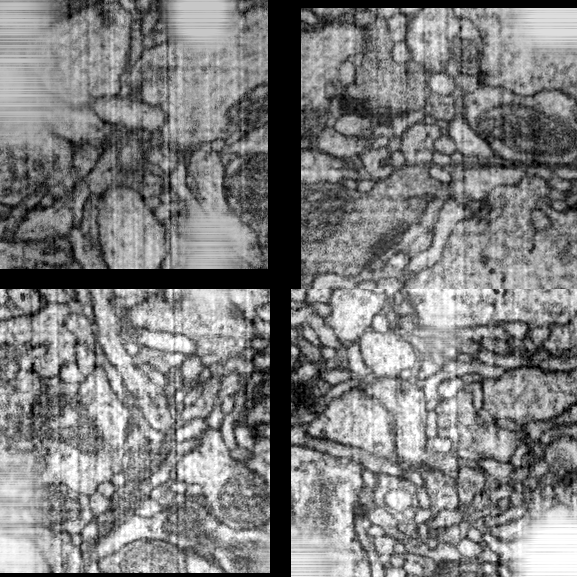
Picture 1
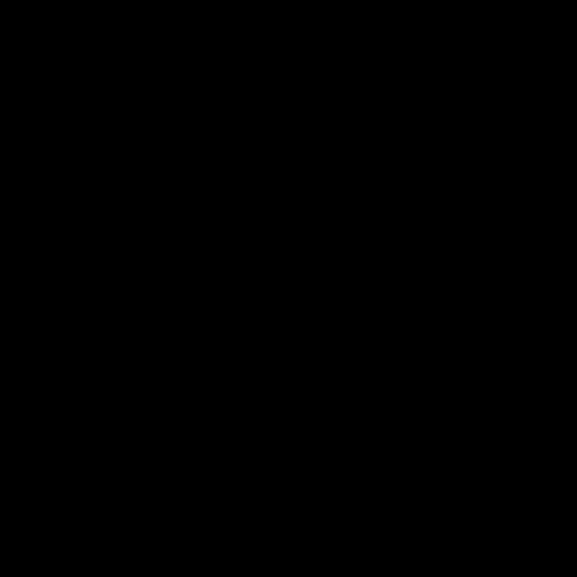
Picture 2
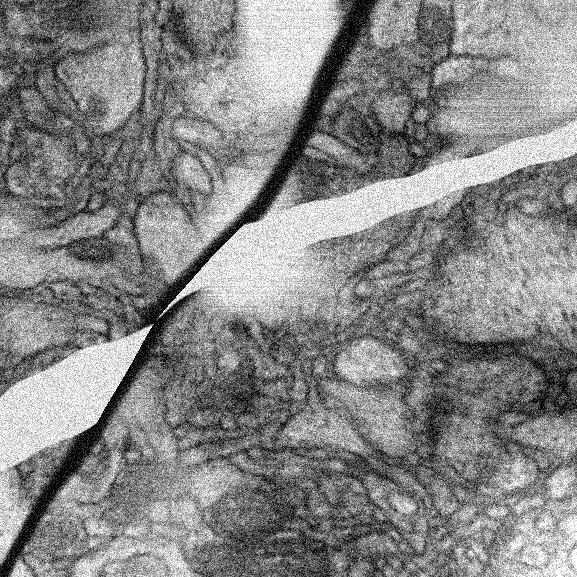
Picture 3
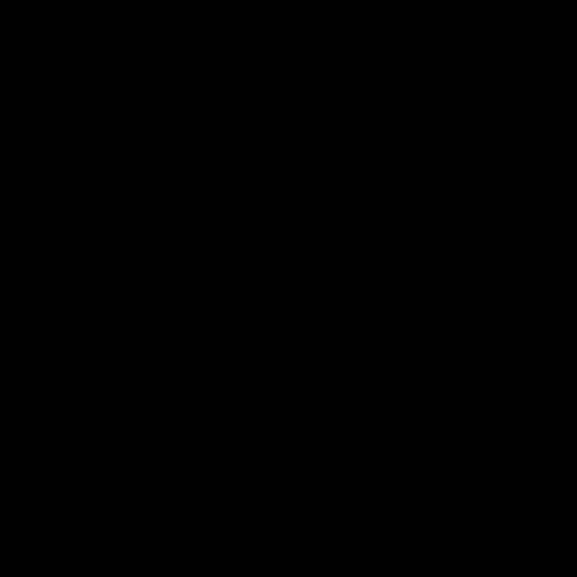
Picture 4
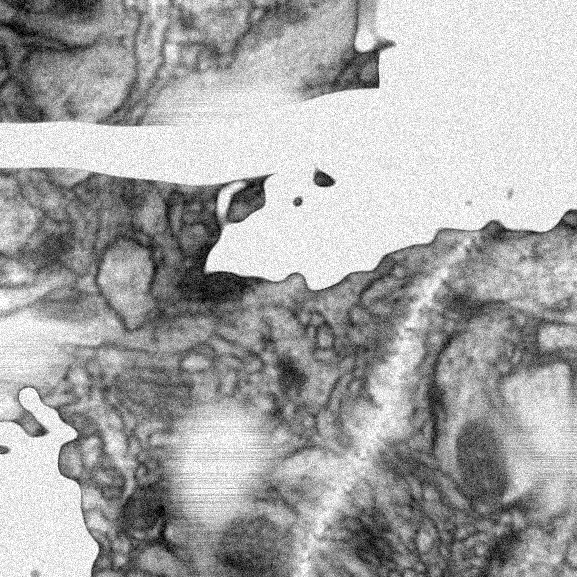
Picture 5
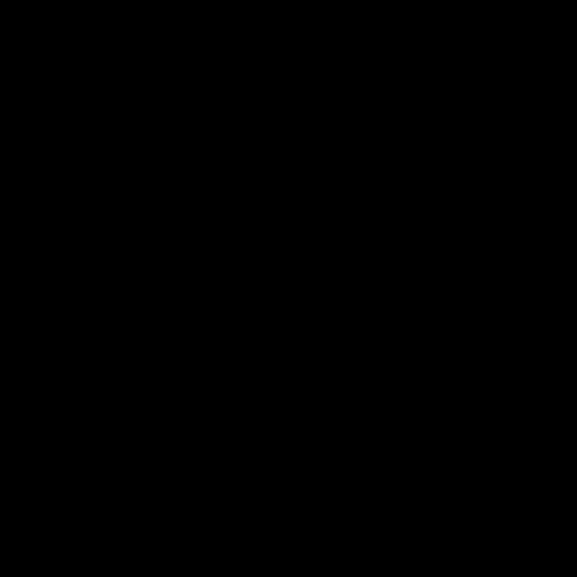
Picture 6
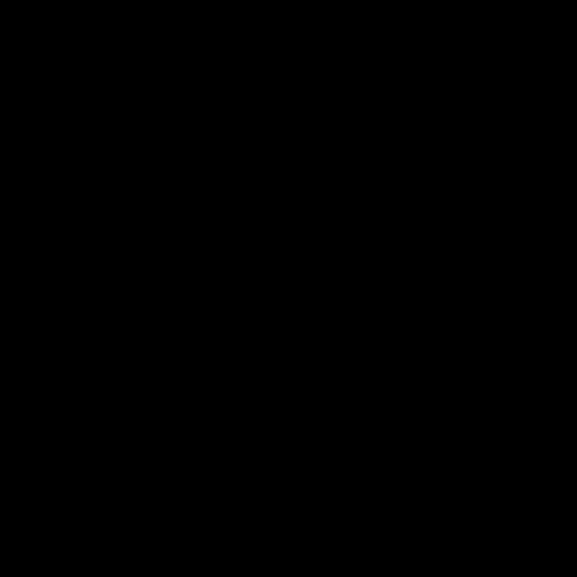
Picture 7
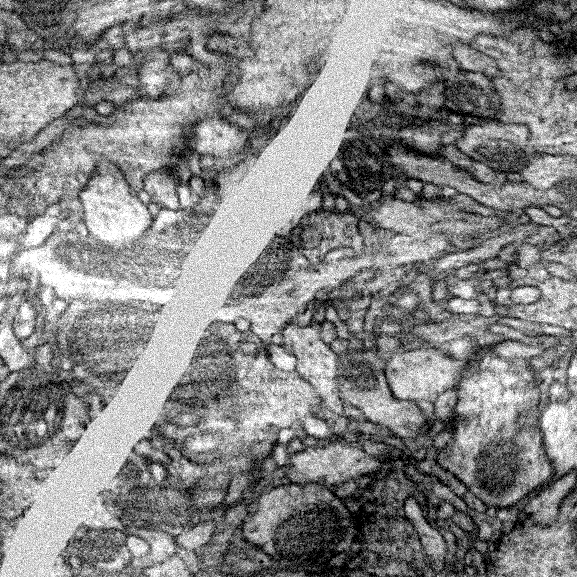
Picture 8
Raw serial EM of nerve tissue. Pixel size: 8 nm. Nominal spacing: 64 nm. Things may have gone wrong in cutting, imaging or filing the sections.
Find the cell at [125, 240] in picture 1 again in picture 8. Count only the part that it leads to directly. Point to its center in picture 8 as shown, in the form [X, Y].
[115, 209]

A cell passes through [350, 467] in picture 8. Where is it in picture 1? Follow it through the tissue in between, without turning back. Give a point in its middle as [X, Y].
[362, 423]

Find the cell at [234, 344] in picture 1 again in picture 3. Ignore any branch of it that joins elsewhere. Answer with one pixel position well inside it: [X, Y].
[189, 334]

